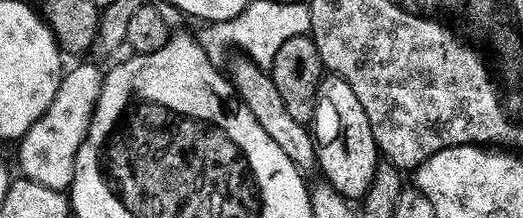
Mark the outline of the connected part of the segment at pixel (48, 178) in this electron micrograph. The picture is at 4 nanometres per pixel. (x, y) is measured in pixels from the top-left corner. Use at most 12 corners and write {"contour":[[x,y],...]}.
{"contour":[[76,65],[19,138],[19,172],[67,190],[104,73]]}

